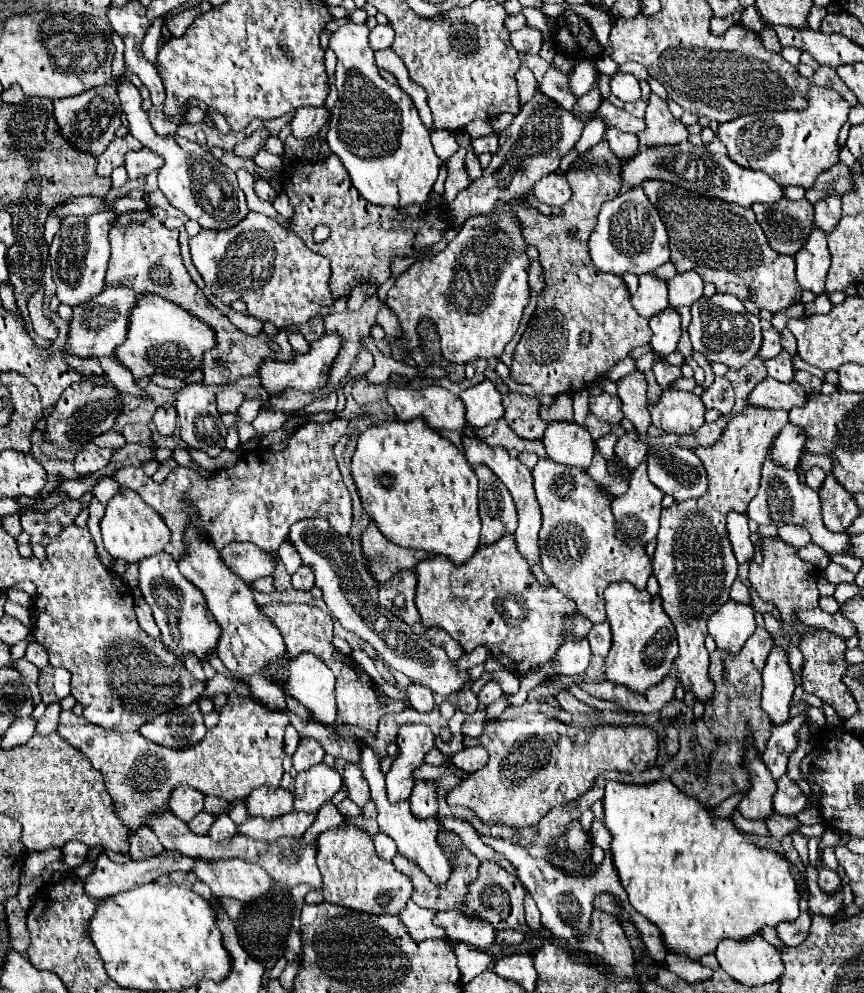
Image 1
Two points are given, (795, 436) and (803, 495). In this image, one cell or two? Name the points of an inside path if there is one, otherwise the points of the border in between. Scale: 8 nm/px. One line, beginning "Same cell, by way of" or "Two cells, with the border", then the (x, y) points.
Two cells, with the border (768, 455), (771, 457), (771, 460), (778, 467), (783, 467), (789, 470), (796, 471)

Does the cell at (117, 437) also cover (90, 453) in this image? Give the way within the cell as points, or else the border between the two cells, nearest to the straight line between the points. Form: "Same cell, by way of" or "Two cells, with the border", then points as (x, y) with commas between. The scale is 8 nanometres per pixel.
Two cells, with the border (92, 441), (92, 443), (97, 444), (97, 446), (109, 447), (114, 449)

